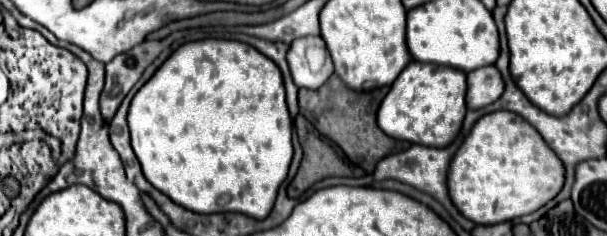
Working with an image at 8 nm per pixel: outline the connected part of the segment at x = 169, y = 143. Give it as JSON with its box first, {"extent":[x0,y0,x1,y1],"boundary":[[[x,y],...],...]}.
{"extent":[129,38,293,220],"boundary":[[[207,38],[207,40],[197,40],[197,42],[187,42],[179,46],[163,64],[161,68],[151,76],[149,82],[145,82],[139,92],[133,96],[131,106],[129,106],[129,130],[131,130],[131,146],[137,154],[137,160],[141,162],[145,178],[159,188],[165,196],[169,196],[175,204],[185,206],[191,212],[199,214],[213,214],[213,212],[241,212],[251,218],[263,220],[271,212],[275,204],[277,190],[281,182],[287,178],[289,162],[293,158],[293,144],[291,144],[291,116],[287,110],[285,102],[285,88],[283,88],[283,78],[279,74],[279,68],[275,62],[271,62],[267,56],[259,54],[255,48],[249,44],[237,42],[237,40],[217,40],[217,38]]]}

